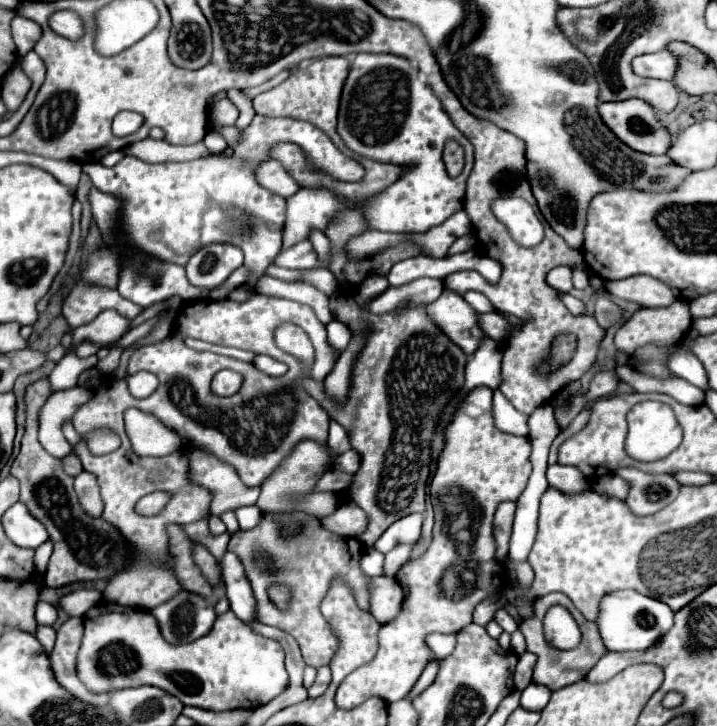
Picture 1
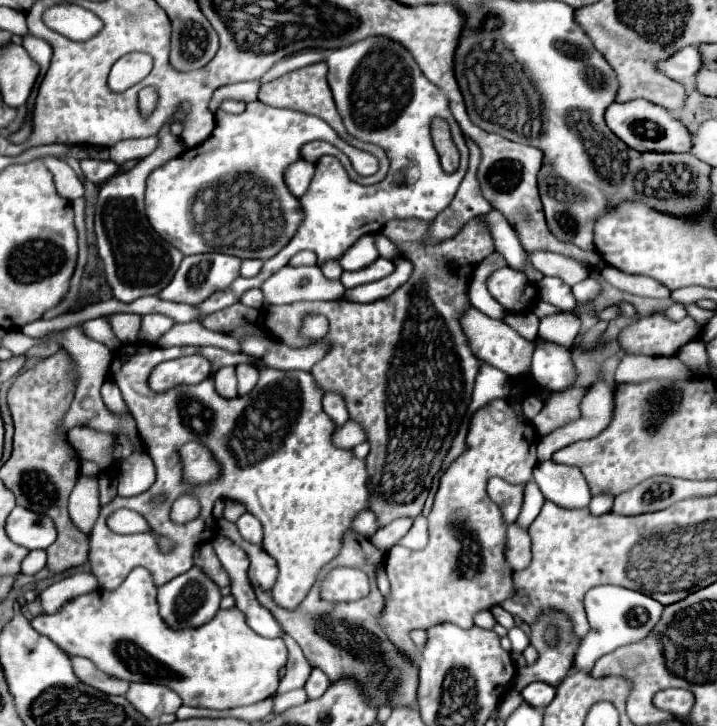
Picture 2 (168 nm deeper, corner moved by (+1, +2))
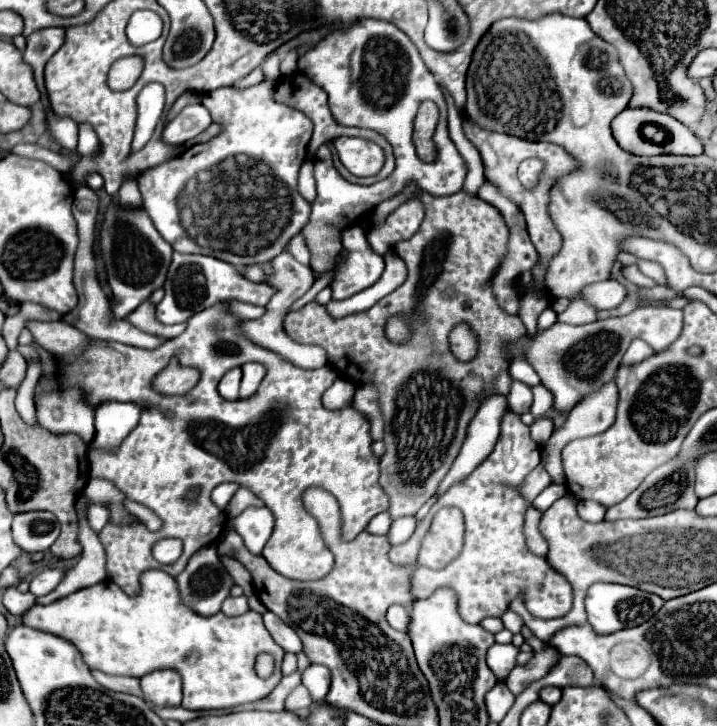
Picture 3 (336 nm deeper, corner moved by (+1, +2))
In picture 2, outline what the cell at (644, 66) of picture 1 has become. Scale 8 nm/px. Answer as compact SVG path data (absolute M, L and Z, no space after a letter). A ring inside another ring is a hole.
M687 46L677 50L677 54L669 56L667 60L657 62L657 70L661 70L661 74L665 74L667 78L673 78L677 82L691 78L697 74L701 66L701 58L695 46Z

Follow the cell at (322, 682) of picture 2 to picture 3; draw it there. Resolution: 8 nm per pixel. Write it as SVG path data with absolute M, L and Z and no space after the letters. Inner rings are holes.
M311 664L305 672L303 672L303 686L311 692L311 698L315 702L325 700L329 686L331 686L331 672L325 666L317 666Z

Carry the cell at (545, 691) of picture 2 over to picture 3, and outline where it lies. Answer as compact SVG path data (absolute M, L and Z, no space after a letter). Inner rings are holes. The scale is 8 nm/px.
M547 686L541 690L541 700L545 704L557 704L561 700L561 688L553 688L553 686Z

